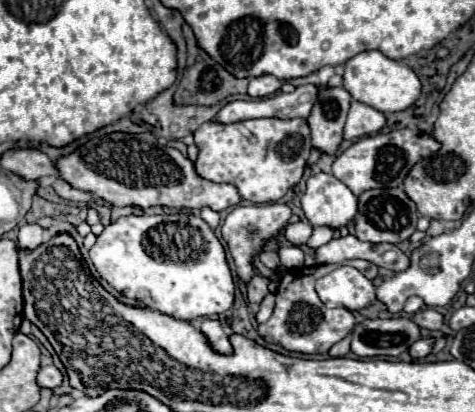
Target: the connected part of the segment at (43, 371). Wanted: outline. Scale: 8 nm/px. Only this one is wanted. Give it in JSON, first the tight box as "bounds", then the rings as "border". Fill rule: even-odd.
{"bounds":[38,366,62,388],"border":[[[42,366],[38,372],[38,384],[42,388],[56,388],[62,384],[62,374],[56,366]]]}

